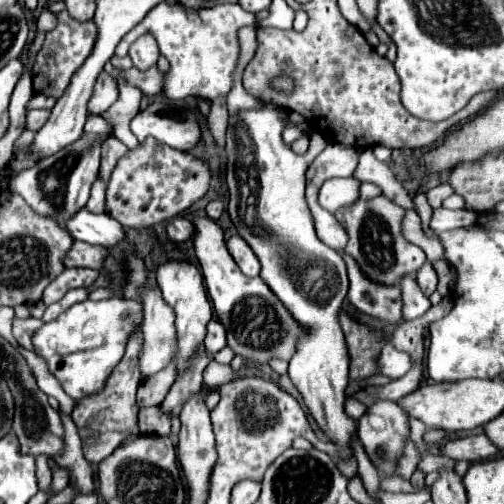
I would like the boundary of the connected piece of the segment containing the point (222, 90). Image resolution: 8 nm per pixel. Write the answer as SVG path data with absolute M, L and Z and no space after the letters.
M158 3L116 47L116 57L126 57L128 47L142 35L150 33L160 47L160 53L172 61L172 99L186 99L190 95L204 97L208 101L218 95L228 95L232 87L232 71L240 53L238 47L238 29L244 25L254 25L256 19L240 5L218 5L212 9L192 11L180 3L166 5Z

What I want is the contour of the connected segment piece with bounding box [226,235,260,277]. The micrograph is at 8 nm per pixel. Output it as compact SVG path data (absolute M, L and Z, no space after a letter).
M232 235L226 239L226 247L232 255L232 259L236 261L236 265L240 267L240 271L248 277L256 277L260 273L260 263L256 259L256 255L252 253L252 249L248 247L248 243L240 237L240 235Z

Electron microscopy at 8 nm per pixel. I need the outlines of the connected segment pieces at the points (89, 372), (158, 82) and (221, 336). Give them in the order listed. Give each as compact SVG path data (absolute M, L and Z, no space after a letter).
M112 297L112 299L104 299L104 301L90 301L88 299L78 305L72 305L56 321L50 321L40 331L36 331L34 347L36 347L36 353L40 353L48 361L50 371L62 383L64 391L74 401L78 401L86 395L98 393L104 387L104 381L108 379L112 369L122 359L126 343L128 343L130 335L138 329L140 323L142 323L142 305L140 303L130 303L130 299L122 299L122 297Z
M158 65L150 67L150 71L138 71L136 67L124 71L126 81L136 85L144 95L158 95L162 93L162 79L166 79L166 73L158 69Z
M212 319L206 329L208 329L208 333L206 333L204 345L206 345L208 353L214 355L214 353L218 353L222 347L226 347L226 331L224 331L224 327L222 327L216 319Z

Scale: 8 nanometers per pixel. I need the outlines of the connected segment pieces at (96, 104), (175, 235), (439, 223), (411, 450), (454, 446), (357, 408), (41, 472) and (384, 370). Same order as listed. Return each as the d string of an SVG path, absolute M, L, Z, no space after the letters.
M102 71L102 75L98 75L98 83L94 83L94 95L90 97L90 105L88 111L92 115L100 115L102 111L106 111L114 101L118 99L118 87L116 81L110 73Z
M176 217L168 223L166 231L168 231L168 237L172 241L182 243L182 241L188 241L194 235L194 225L186 217Z
M434 209L432 221L430 221L430 229L434 233L442 233L448 229L456 229L456 227L468 227L476 223L476 213L468 211L468 209L460 209L460 211L450 211L450 209Z
M408 441L406 447L404 447L404 453L402 453L402 457L400 457L400 463L398 463L398 473L400 473L400 477L410 479L412 473L414 473L414 469L416 469L416 465L418 465L418 461L420 461L420 455L418 455L414 443Z
M470 435L464 439L448 441L438 447L444 457L456 461L476 461L476 459L490 459L498 453L498 449L490 443L486 435Z
M348 397L348 401L346 401L346 413L350 417L354 417L354 419L360 419L360 415L366 413L366 405L360 403L360 401L356 401L354 397Z
M38 455L36 459L36 477L38 477L38 485L40 489L48 489L52 483L52 471L48 467L48 459L44 455Z
M386 343L382 347L382 353L378 357L378 369L380 369L382 375L386 375L390 379L398 379L410 367L412 367L412 357L406 351L400 351L390 343Z

